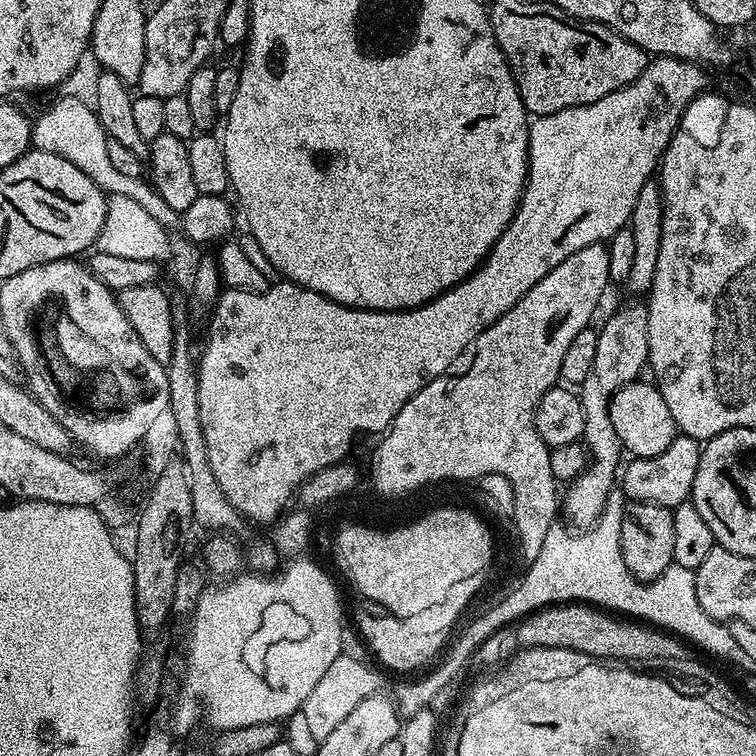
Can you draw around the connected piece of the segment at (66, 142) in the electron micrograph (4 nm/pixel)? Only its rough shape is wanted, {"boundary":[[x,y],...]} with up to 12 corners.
{"boundary":[[60,96],[32,120],[31,147],[74,162],[108,196],[179,229],[147,179],[112,165],[95,107]]}

